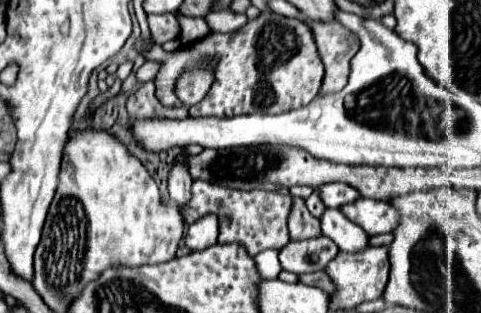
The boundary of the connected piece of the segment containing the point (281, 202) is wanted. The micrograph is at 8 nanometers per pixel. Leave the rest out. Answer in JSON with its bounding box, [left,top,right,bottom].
[183,181,291,257]

